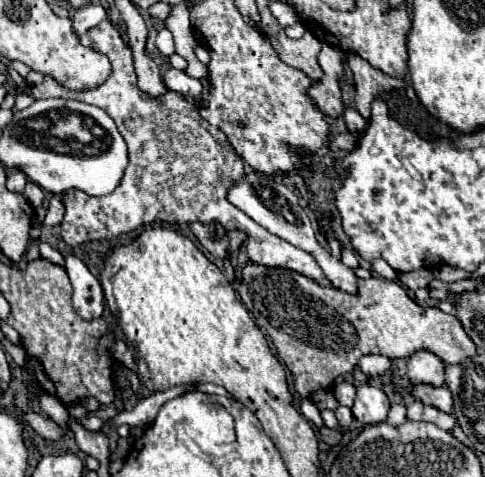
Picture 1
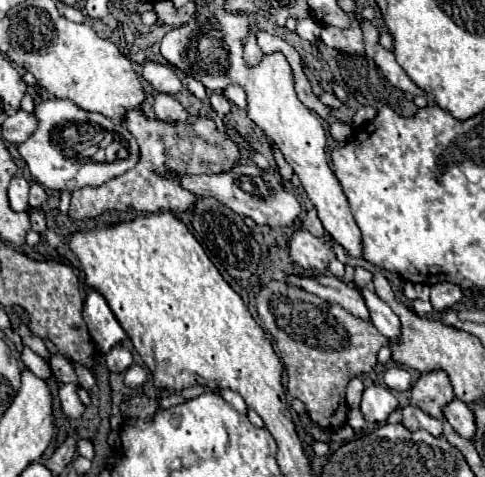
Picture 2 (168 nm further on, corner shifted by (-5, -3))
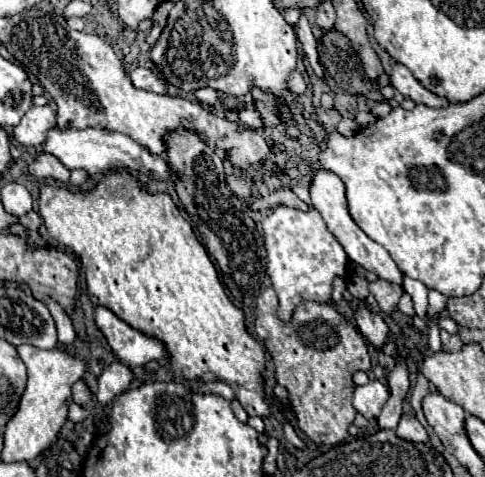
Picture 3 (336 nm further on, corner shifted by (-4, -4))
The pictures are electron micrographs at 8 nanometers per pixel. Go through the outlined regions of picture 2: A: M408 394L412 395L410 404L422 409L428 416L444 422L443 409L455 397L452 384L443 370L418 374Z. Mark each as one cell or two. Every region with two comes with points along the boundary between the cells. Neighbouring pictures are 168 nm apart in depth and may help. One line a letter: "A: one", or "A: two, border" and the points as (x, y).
A: one

